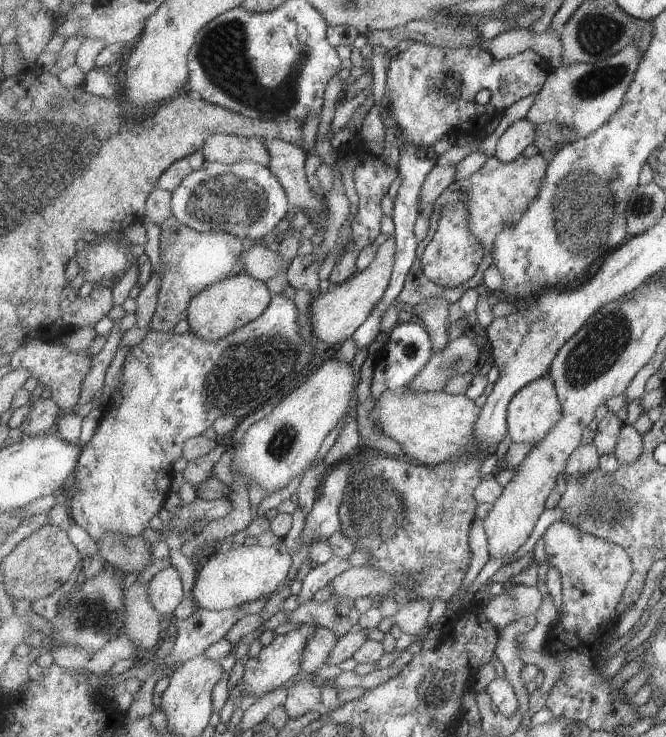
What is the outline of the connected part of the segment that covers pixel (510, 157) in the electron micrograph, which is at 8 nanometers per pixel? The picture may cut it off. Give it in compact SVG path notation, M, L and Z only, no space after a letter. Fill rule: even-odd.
M518 120L499 139L496 157L510 163L523 154L527 146L537 140L537 128L530 120Z

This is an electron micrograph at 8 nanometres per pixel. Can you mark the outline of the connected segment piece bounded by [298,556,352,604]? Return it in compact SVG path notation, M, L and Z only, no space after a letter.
M334 556L321 566L316 566L309 573L306 574L304 580L302 580L302 588L298 594L298 601L300 604L309 600L313 600L313 596L325 588L327 584L331 584L334 578L337 578L340 574L343 574L346 570L351 568L349 560L343 559L339 556Z

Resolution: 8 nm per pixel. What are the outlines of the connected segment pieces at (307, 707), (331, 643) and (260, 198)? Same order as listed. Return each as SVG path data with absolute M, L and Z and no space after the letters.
M299 680L291 684L289 698L284 706L291 719L305 716L313 710L315 703L321 700L321 687L315 680Z
M317 627L315 634L307 640L307 646L303 652L302 670L312 673L328 664L329 657L339 640L334 630Z
M243 161L237 164L220 162L207 163L202 169L186 176L183 182L172 192L172 214L185 226L206 233L209 231L226 232L249 240L263 240L271 234L287 212L293 210L287 193L274 171L259 163Z

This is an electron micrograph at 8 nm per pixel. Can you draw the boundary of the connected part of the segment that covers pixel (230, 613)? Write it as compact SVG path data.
M261 598L261 600L257 602L248 602L246 605L239 606L238 609L212 611L199 607L194 610L191 616L184 620L173 619L172 623L177 630L176 641L174 642L172 651L161 661L161 664L159 664L159 668L163 668L163 666L169 666L169 668L171 668L171 666L175 666L177 662L184 663L196 656L203 655L203 652L210 646L213 646L213 644L219 642L221 639L225 639L231 628L243 617L263 612L263 608L265 608L265 604L267 604L267 600L269 599L270 598Z

